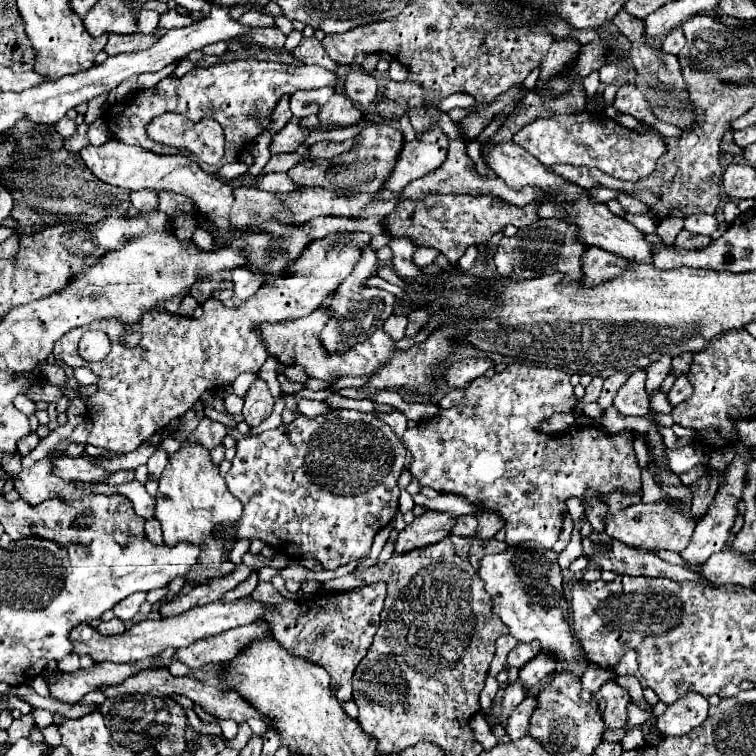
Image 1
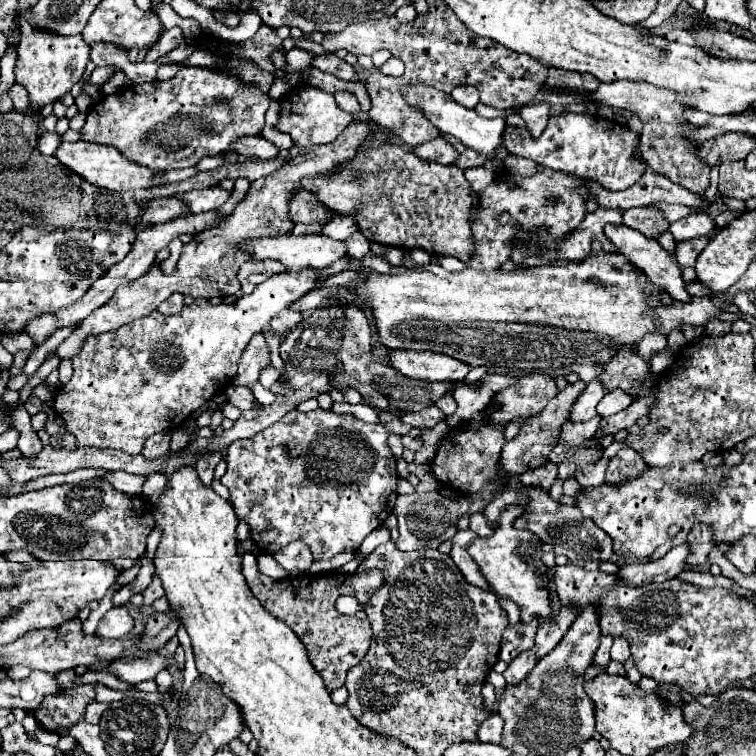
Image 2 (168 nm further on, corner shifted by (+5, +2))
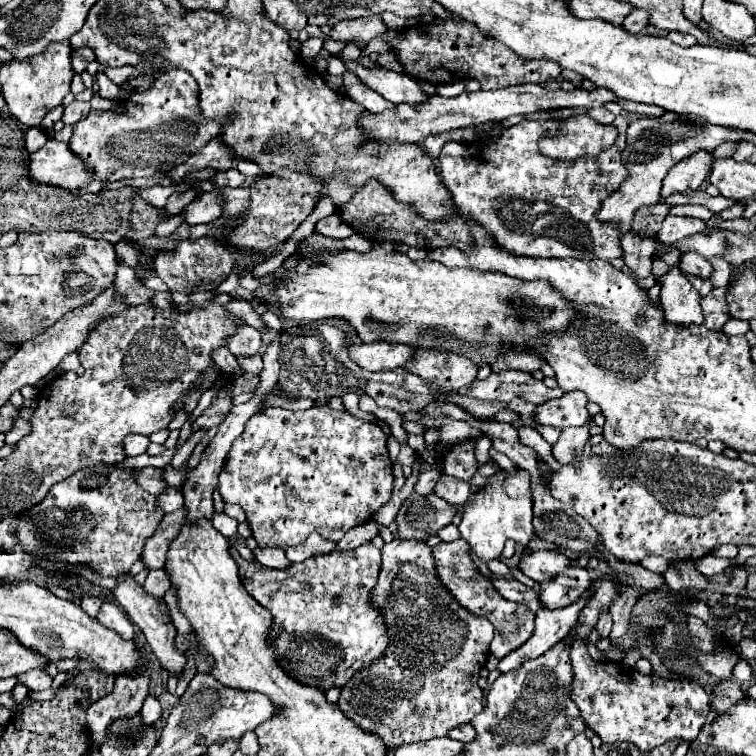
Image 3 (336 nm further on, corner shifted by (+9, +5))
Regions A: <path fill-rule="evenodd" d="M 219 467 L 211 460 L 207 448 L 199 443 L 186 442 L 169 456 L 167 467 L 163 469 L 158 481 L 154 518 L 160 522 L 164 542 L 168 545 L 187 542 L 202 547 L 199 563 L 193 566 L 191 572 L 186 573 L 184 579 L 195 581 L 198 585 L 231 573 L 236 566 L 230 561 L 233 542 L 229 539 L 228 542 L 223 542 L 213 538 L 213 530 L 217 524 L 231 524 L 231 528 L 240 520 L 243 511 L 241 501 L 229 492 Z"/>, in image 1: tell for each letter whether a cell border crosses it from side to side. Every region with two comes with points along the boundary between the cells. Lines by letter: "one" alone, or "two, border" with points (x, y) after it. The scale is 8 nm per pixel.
A: one

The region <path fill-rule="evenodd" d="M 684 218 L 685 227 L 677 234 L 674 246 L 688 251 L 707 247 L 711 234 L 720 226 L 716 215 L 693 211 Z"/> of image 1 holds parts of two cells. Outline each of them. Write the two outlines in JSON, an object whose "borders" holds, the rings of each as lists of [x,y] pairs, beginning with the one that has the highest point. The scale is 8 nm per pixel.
{"borders":[[[[693,211],[684,218],[684,229],[696,235],[703,234],[711,236],[720,226],[715,214]]],[[[685,229],[681,230],[676,237],[677,239],[675,240],[674,246],[679,248],[685,248],[688,251],[705,248],[712,241],[711,236],[709,235],[696,235]]]]}

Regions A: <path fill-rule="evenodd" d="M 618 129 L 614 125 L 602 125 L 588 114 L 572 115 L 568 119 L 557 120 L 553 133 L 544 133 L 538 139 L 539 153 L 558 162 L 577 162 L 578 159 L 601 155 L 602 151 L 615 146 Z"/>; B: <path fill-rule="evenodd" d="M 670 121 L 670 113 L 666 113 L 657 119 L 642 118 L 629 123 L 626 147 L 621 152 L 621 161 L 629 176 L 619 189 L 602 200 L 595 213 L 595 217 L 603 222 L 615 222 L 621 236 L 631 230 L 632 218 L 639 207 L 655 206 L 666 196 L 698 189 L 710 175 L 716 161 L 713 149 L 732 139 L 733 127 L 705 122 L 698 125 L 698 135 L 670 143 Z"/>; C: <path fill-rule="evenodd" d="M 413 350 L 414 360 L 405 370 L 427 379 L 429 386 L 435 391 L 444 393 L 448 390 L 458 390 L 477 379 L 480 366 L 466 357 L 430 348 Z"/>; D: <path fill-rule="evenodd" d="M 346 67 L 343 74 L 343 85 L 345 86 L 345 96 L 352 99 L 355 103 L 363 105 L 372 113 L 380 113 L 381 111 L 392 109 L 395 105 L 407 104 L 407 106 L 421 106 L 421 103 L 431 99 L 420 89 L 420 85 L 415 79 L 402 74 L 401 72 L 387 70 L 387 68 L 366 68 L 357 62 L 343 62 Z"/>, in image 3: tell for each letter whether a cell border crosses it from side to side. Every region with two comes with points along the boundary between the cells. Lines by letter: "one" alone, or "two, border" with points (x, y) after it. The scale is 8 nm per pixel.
A: one
B: two, border (711, 151), (698, 149), (679, 160), (664, 177), (661, 184), (661, 198)
C: one
D: two, border (346, 70), (351, 70), (362, 82), (395, 104)

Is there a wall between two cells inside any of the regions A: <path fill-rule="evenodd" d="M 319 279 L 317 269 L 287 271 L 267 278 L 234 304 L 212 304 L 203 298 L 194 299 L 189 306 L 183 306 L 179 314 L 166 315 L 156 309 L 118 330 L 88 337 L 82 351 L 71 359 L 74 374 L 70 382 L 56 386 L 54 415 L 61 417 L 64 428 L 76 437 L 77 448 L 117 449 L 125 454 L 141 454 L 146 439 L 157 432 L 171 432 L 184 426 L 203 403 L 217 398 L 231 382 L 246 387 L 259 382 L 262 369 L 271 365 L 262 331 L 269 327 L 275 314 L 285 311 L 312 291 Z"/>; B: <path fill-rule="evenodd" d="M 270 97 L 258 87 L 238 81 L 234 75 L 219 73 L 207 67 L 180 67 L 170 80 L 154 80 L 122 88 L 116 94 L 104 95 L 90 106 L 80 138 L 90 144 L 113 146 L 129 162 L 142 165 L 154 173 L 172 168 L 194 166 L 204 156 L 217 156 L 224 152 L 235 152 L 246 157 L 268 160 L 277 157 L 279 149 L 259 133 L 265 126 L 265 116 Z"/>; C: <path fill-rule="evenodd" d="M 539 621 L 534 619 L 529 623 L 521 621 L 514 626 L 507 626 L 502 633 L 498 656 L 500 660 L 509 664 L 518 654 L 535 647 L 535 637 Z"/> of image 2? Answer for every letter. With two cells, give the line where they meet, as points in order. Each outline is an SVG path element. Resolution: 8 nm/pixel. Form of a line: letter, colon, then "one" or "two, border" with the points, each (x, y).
A: two, border (261, 333), (256, 333), (245, 345), (239, 357), (233, 381)
B: two, border (259, 134), (239, 137), (222, 151)
C: one

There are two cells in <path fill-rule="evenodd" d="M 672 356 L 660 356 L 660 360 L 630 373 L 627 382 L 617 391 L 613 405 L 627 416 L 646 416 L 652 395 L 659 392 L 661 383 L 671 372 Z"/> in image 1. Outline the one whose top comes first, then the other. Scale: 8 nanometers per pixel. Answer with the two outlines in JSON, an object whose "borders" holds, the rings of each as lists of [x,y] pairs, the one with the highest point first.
{"borders":[[[[660,356],[660,360],[647,365],[646,391],[648,397],[651,398],[661,389],[661,383],[671,372],[671,359],[672,356]]],[[[646,369],[630,373],[627,382],[617,391],[613,405],[616,410],[627,416],[646,416],[650,409],[650,397],[646,391]]]]}

